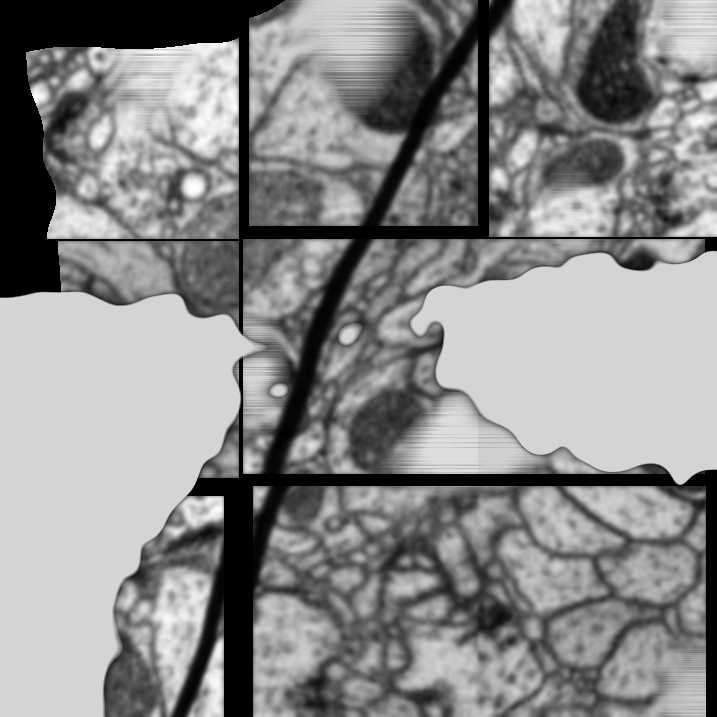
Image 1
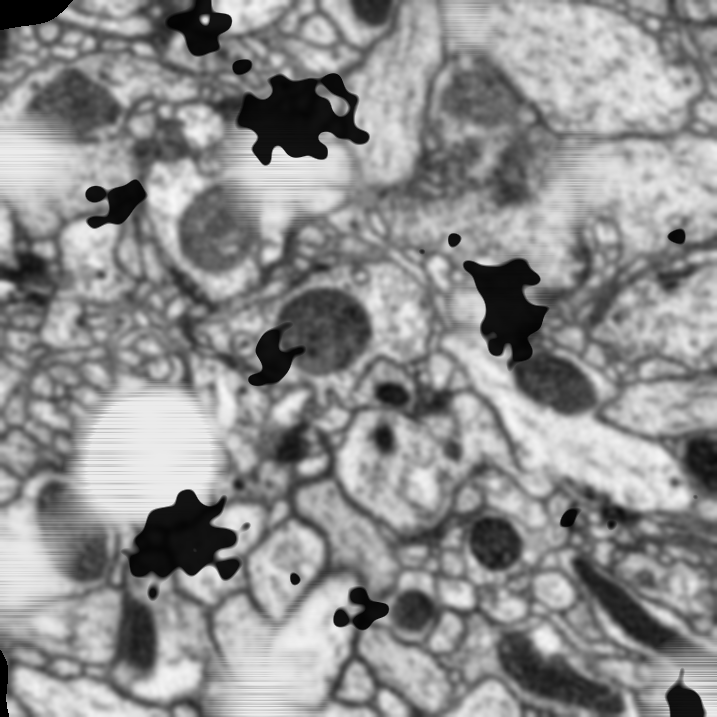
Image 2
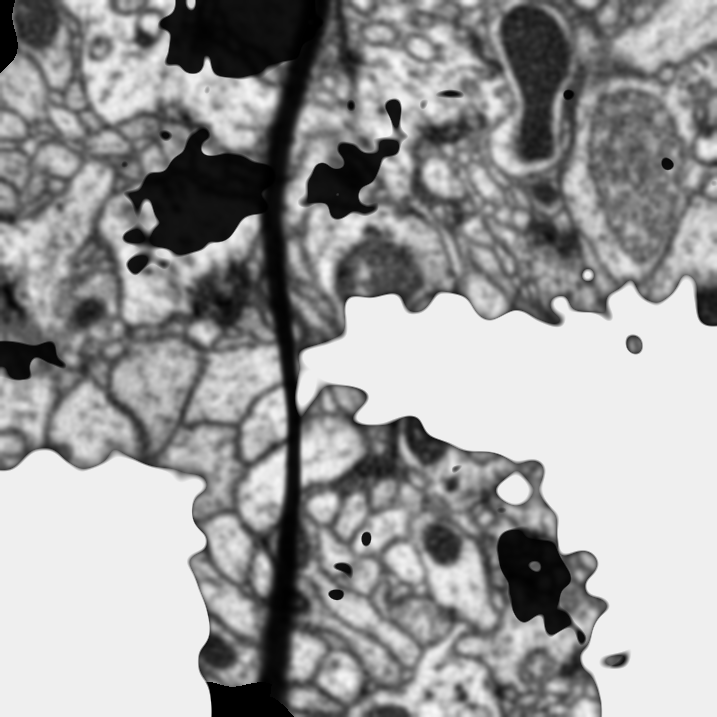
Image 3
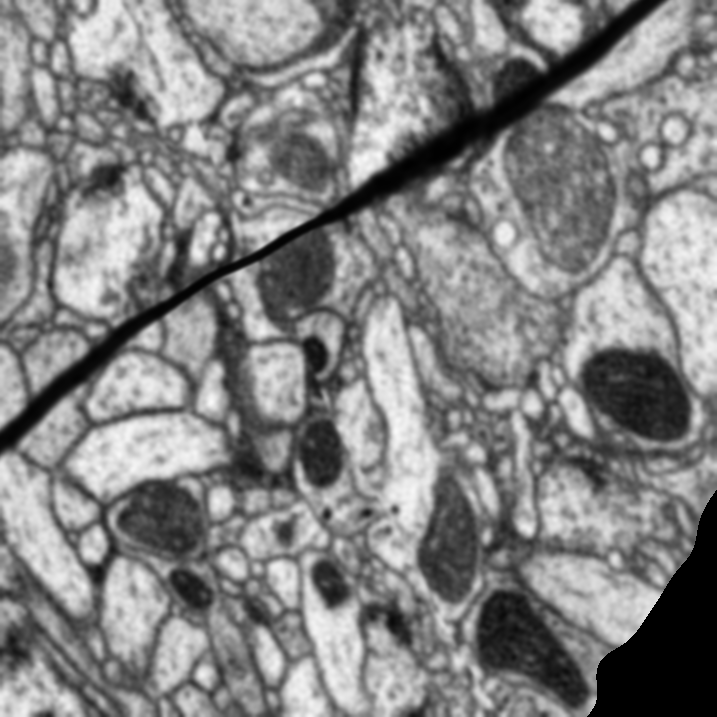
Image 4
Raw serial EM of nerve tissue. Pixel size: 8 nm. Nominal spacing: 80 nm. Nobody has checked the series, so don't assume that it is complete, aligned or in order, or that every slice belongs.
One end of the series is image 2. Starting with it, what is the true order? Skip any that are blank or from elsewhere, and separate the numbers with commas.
2, 4, 1, 3

